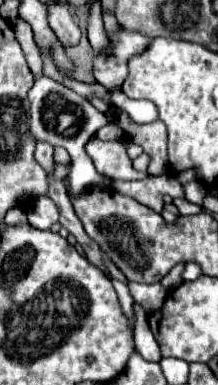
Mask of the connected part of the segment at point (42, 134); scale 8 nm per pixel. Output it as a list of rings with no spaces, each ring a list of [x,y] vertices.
[[[38,77],[32,85],[32,89],[28,91],[28,99],[30,99],[30,131],[34,133],[34,137],[38,141],[48,141],[50,145],[62,145],[64,149],[68,149],[74,167],[70,171],[70,195],[78,197],[82,191],[86,191],[88,187],[98,187],[98,185],[108,185],[108,179],[104,179],[102,175],[96,173],[90,157],[84,153],[84,145],[86,141],[108,123],[108,117],[104,113],[100,113],[88,99],[80,97],[78,93],[74,93],[72,89],[68,89],[66,85],[54,81],[52,77]]]

